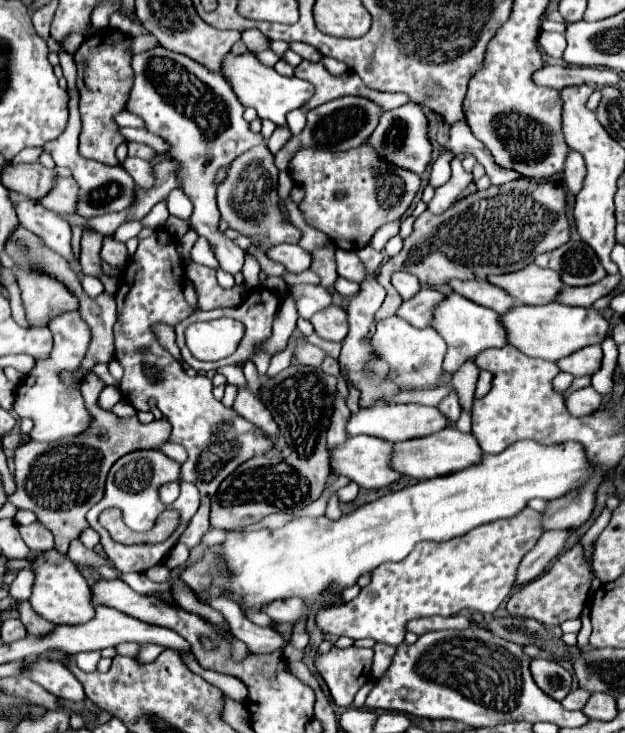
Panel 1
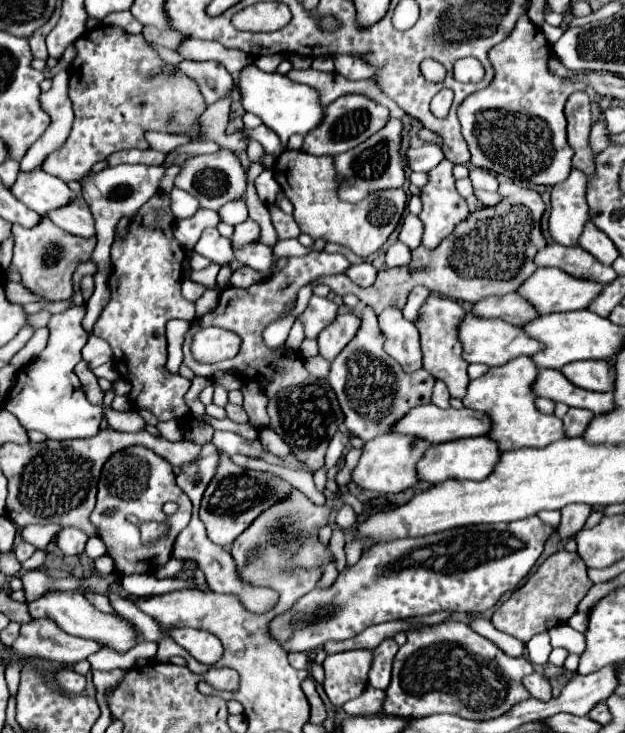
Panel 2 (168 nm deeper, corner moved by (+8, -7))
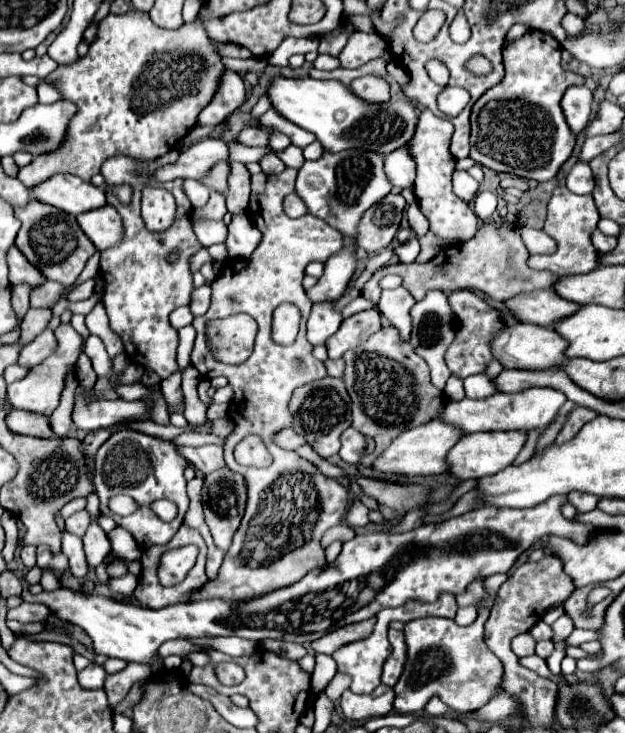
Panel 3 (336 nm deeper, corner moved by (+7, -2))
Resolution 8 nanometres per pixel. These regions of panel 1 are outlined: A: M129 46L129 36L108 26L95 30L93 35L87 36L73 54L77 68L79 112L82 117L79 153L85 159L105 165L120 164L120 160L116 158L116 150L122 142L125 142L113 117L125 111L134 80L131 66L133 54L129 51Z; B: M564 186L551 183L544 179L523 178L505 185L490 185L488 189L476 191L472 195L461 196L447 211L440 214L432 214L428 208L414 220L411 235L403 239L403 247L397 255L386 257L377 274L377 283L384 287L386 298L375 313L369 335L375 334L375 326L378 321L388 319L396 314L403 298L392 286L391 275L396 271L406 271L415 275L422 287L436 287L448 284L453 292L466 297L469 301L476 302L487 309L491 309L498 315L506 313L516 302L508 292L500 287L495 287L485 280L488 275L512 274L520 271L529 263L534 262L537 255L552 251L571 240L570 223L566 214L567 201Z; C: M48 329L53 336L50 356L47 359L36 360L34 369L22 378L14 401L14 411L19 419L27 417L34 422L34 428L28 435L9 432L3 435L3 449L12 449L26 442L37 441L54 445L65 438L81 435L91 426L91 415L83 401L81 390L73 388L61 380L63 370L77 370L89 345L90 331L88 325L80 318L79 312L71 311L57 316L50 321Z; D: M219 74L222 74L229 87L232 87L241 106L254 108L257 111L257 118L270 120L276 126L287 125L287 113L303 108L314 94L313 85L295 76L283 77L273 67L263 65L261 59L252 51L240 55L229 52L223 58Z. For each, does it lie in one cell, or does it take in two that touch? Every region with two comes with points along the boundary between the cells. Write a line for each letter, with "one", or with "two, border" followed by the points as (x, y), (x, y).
A: one
B: two, border (484, 279), (452, 278), (446, 283)
C: one
D: one

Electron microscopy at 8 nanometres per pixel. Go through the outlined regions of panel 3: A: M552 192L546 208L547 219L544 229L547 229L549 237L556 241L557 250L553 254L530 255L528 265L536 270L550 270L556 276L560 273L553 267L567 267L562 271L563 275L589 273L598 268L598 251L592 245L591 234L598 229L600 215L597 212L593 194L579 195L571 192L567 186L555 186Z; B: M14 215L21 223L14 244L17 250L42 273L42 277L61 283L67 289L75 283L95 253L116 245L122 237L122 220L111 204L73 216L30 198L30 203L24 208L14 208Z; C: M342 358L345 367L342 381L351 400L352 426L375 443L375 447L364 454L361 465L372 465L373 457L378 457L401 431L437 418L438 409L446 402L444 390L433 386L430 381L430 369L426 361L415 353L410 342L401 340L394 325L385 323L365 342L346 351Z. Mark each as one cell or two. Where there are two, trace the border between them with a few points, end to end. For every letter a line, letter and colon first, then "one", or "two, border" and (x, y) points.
A: one
B: two, border (76, 216), (75, 220), (78, 226), (98, 251)
C: one

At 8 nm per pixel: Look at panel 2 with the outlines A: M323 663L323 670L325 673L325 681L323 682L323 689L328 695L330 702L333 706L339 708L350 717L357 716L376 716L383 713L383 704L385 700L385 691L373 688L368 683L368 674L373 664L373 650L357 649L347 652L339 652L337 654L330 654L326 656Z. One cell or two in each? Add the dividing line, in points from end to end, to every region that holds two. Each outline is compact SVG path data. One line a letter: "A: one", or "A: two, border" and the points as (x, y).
A: two, border (369, 685), (357, 696), (340, 706)

